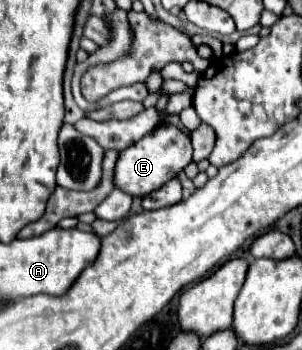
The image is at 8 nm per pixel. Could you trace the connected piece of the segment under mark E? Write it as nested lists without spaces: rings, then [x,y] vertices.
[[[163,123],[155,131],[139,139],[135,145],[119,153],[119,159],[115,163],[115,177],[113,177],[115,187],[133,197],[145,197],[155,189],[159,189],[163,183],[167,183],[169,179],[177,177],[177,173],[185,169],[187,163],[191,161],[191,155],[193,155],[193,147],[189,135],[179,131],[175,125]]]

